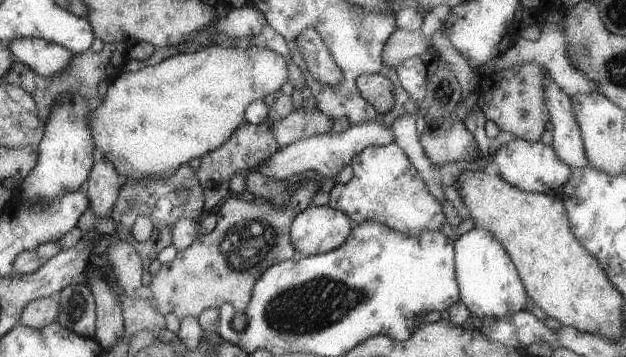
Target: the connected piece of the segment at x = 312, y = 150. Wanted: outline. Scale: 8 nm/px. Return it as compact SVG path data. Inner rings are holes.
M367 119L361 123L353 123L349 125L349 129L341 133L323 133L318 135L311 135L305 139L297 139L285 148L281 148L271 159L267 162L261 163L259 173L267 175L269 179L287 179L287 177L294 177L302 175L307 171L316 171L322 177L329 177L336 181L337 175L345 166L351 164L351 159L358 155L370 146L385 146L394 143L393 131L375 121L375 119Z

